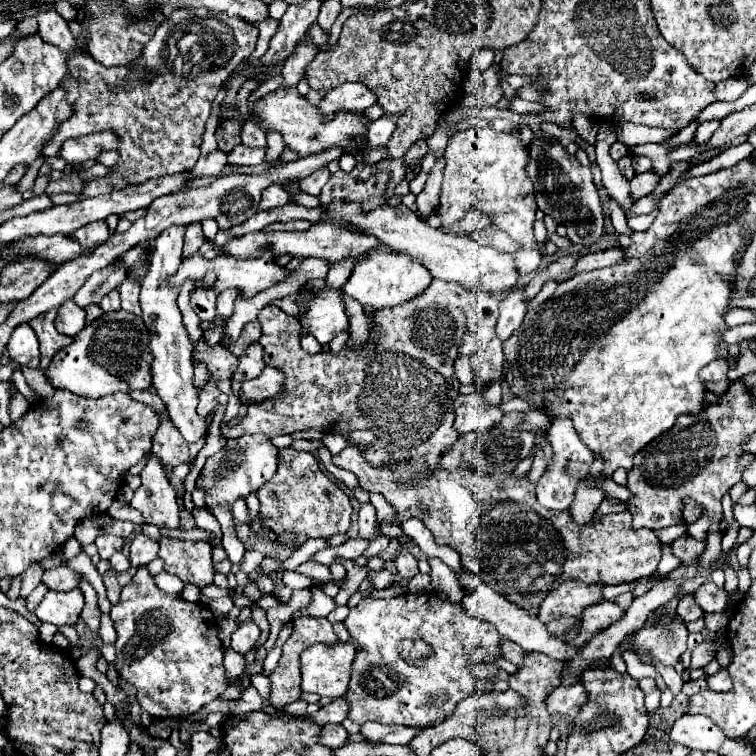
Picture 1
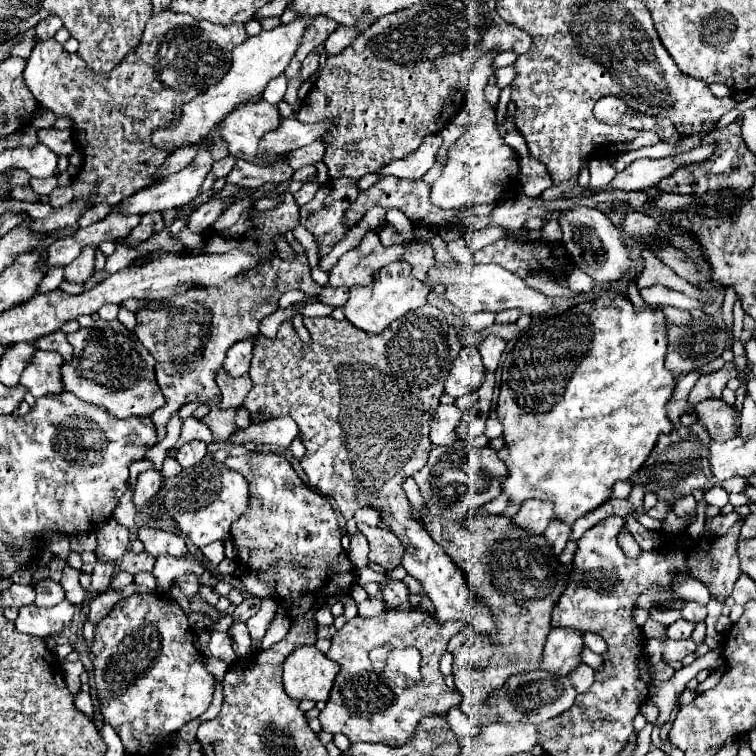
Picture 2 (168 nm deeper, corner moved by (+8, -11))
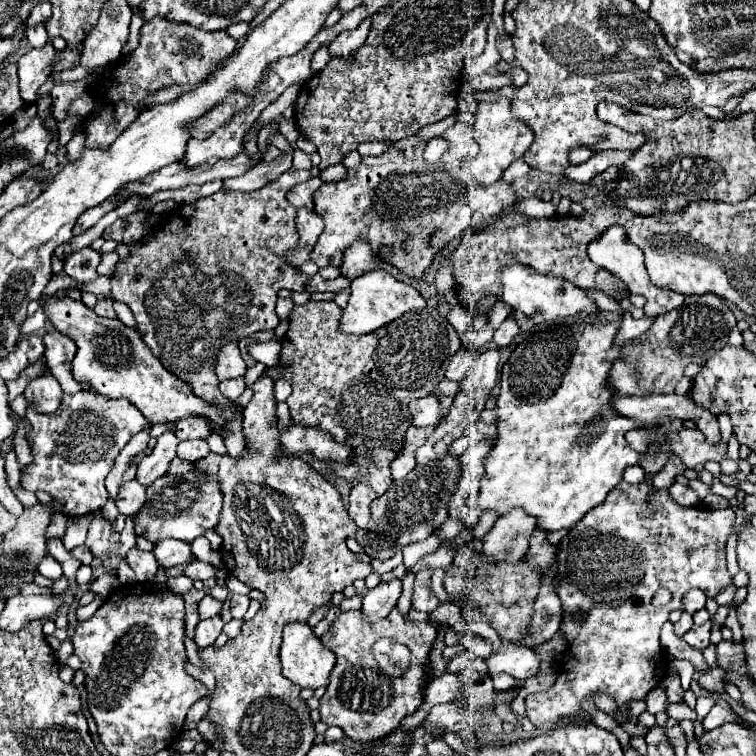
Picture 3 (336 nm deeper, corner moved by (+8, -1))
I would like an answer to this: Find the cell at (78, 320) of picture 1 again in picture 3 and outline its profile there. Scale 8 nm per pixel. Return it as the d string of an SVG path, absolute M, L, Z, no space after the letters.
M56 329L48 331L44 337L44 345L46 345L46 361L48 367L52 369L52 375L58 379L58 383L62 385L64 393L78 393L78 391L90 391L88 383L78 383L72 377L72 359L76 355L76 343L58 333Z

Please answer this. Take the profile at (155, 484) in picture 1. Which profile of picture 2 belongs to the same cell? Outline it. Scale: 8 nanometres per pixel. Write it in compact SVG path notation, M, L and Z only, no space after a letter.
M146 523L146 525L142 525L138 529L138 539L144 543L146 551L152 553L154 557L164 555L164 553L180 557L180 555L184 555L188 551L186 541L180 535L170 533L170 531L162 531L152 523Z

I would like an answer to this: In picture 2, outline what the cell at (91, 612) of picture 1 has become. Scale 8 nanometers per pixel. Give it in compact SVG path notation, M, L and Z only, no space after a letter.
M66 565L66 569L62 571L62 581L60 581L60 585L62 585L64 593L66 593L66 599L70 603L74 603L74 605L84 601L84 589L82 589L78 577L80 577L80 571L72 569L70 565Z

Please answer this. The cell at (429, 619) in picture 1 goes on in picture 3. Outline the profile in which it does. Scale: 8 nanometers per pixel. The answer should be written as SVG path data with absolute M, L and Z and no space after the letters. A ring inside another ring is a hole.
M396 607L382 623L376 625L366 623L360 611L340 613L338 619L330 625L330 629L320 637L322 645L336 655L336 665L330 673L330 683L326 687L324 697L320 699L322 721L326 725L340 727L346 737L360 743L376 741L392 733L398 727L400 719L414 713L424 701L420 687L426 681L426 663L434 639L434 625L426 621L420 623L404 619ZM382 637L388 637L394 643L402 643L410 649L410 665L402 677L388 677L380 667L374 667L376 661L370 655L370 645L374 645Z

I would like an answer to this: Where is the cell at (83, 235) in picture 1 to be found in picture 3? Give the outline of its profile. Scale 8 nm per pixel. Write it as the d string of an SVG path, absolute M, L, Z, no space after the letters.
M86 247L64 259L64 273L78 283L90 283L92 279L98 277L96 273L98 263L100 263L98 251Z

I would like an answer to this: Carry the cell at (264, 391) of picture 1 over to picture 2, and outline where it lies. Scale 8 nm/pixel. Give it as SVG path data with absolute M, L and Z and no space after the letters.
M216 407L212 409L202 421L212 429L214 433L214 439L218 441L226 441L228 435L232 433L232 427L234 427L234 419L236 419L236 411L238 409L222 409L222 407Z

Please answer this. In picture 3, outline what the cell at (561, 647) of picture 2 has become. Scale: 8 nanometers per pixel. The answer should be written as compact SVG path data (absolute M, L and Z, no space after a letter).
M504 643L498 653L486 659L488 675L494 677L498 673L508 673L518 681L534 677L540 669L540 657L530 647L514 647Z

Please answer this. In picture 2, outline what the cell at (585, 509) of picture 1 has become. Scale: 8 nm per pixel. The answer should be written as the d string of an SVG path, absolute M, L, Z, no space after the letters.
M552 519L550 521L550 525L544 531L544 537L552 545L554 555L560 555L562 553L562 549L566 547L566 543L570 539L570 533L572 533L572 527L568 527L566 523L560 523L560 519Z

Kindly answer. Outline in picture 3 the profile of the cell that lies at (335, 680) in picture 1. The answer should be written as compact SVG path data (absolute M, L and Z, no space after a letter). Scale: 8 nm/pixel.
M290 623L284 627L282 633L282 647L280 647L280 663L282 663L282 675L296 683L298 687L326 687L328 675L334 667L334 653L326 649L320 639L314 635L312 627L308 623Z

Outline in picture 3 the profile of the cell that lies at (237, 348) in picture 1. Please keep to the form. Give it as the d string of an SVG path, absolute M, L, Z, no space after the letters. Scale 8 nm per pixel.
M238 343L224 345L224 349L220 349L220 353L218 353L218 363L216 363L218 381L242 377L244 373L246 373L246 363L244 363L244 359L240 355Z

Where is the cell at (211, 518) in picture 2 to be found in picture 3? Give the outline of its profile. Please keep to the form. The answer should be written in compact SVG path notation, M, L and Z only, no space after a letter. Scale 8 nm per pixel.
M188 471L180 477L164 475L156 479L148 489L148 501L134 515L134 533L146 537L152 543L162 539L178 539L192 543L196 537L204 535L208 529L214 529L222 509L222 493L218 483L208 479L204 473Z

